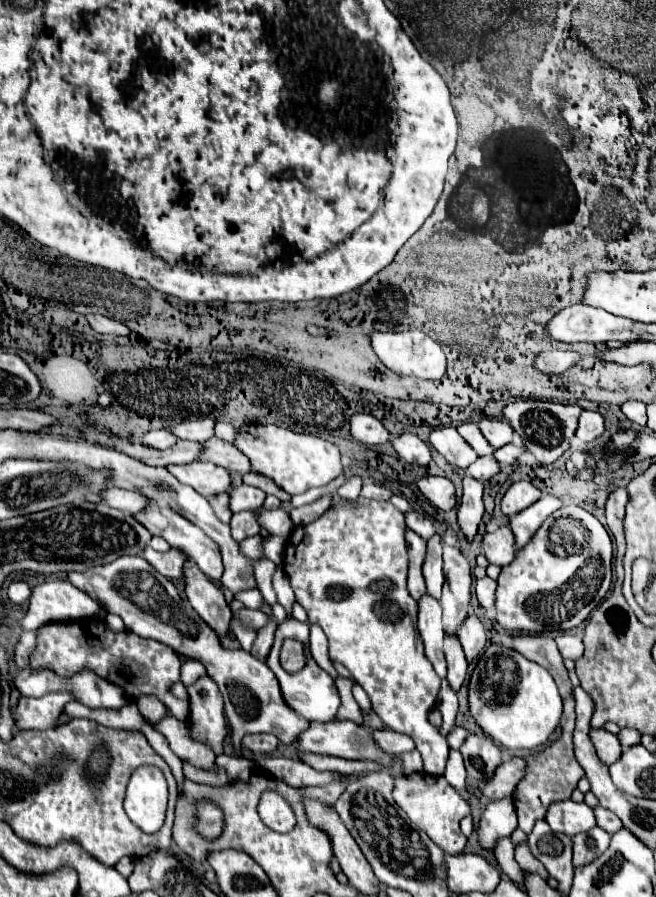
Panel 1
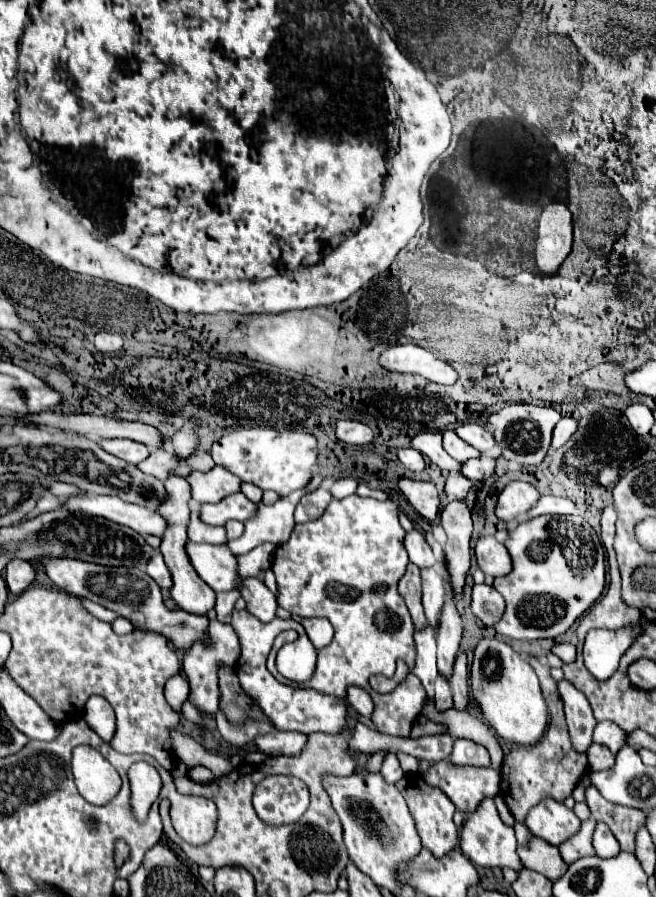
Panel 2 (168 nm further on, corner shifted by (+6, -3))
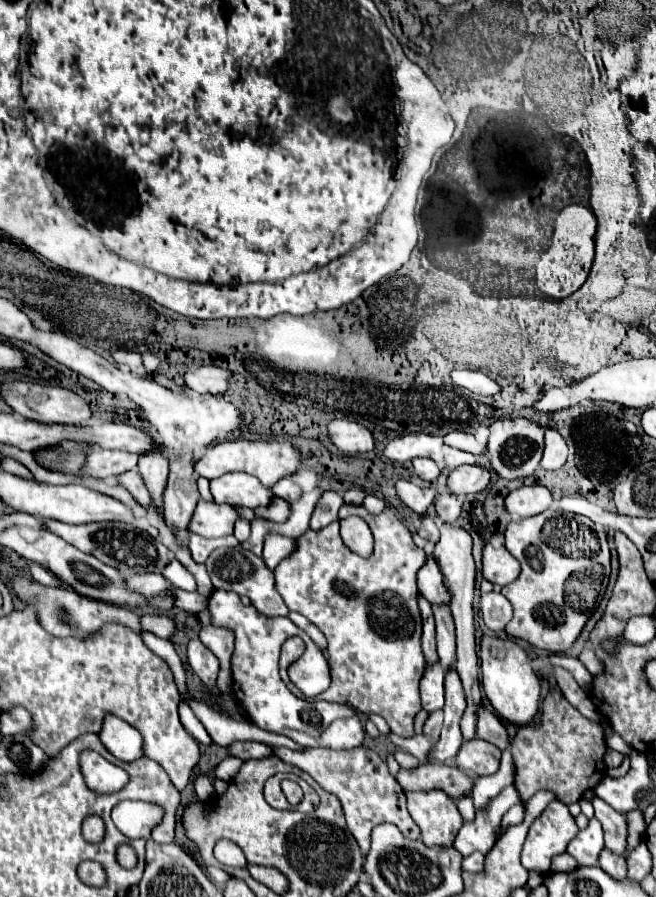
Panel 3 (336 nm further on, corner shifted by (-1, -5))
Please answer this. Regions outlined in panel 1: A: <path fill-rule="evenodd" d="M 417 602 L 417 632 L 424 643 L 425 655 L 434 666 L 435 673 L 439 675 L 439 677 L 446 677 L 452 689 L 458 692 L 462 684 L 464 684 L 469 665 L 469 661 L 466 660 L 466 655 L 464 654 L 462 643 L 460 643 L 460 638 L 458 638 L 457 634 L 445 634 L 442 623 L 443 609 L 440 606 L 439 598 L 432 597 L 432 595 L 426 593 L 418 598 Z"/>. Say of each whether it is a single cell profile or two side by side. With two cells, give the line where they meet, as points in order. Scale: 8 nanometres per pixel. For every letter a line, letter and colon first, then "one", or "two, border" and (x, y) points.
A: two, border (445, 634), (442, 640), (442, 647), (446, 661), (446, 676)

